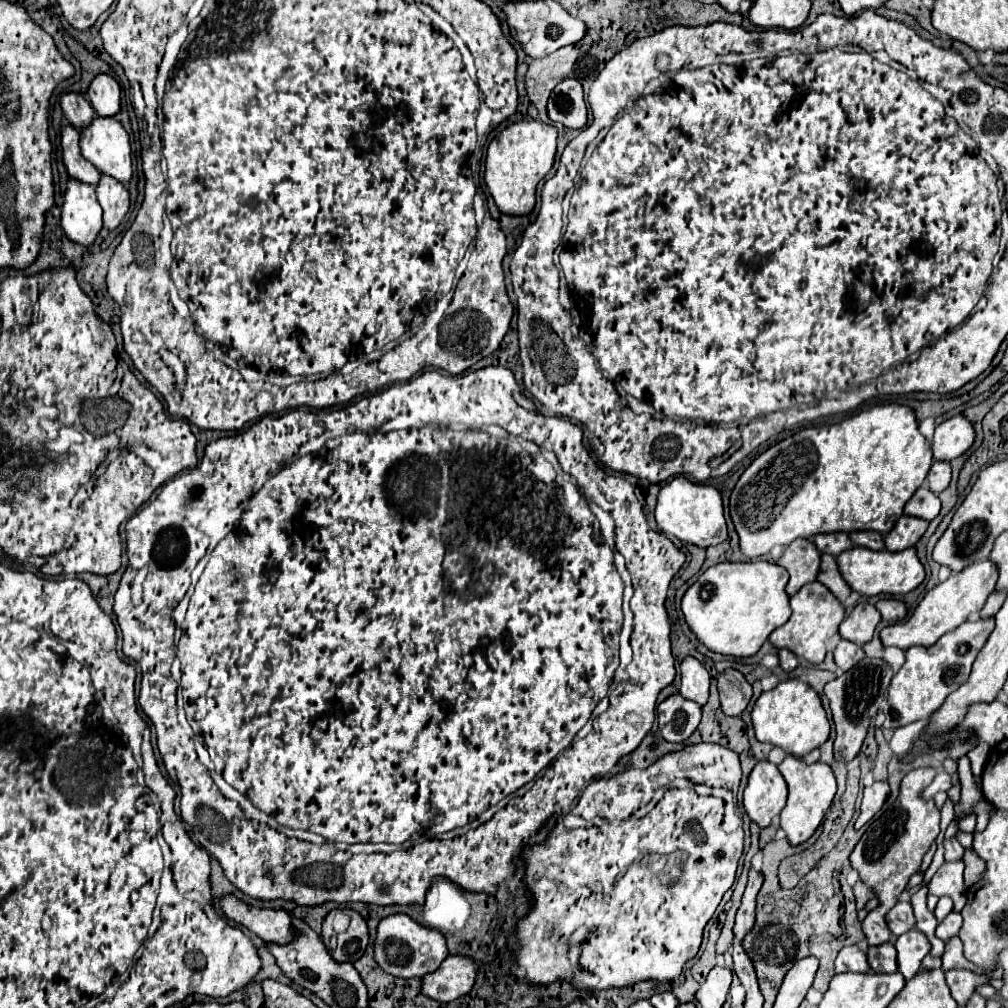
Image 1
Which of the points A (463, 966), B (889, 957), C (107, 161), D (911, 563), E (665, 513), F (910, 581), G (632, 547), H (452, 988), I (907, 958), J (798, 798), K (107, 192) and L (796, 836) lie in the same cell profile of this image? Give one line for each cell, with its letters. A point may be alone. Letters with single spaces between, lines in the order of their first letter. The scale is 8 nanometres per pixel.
A H
B
C
D F
E
G
I
J L
K

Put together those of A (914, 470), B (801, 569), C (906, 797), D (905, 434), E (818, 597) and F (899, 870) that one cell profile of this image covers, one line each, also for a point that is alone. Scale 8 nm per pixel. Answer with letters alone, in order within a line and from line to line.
A D
B
C F
E

